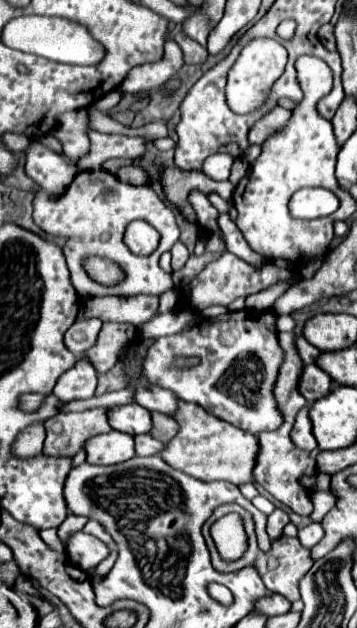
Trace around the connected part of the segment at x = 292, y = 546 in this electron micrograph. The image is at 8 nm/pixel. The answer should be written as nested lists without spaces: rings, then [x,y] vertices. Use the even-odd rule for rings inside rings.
[[[221,505],[221,507],[217,507],[217,509],[213,511],[213,515],[209,517],[209,521],[205,523],[203,535],[205,535],[205,541],[209,541],[207,547],[209,547],[209,551],[211,551],[211,563],[213,563],[213,567],[215,567],[219,573],[235,573],[235,571],[241,571],[241,569],[245,569],[245,567],[255,567],[271,593],[279,593],[279,595],[287,597],[291,603],[301,597],[301,595],[299,595],[299,581],[301,581],[301,579],[305,577],[305,573],[311,569],[313,561],[311,561],[311,557],[309,557],[309,549],[305,549],[305,547],[299,543],[297,537],[285,537],[285,535],[283,535],[283,537],[279,537],[279,539],[275,539],[275,541],[271,543],[271,549],[269,549],[267,553],[261,551],[261,549],[257,547],[257,537],[255,537],[255,529],[253,529],[253,519],[249,517],[249,511],[245,511],[245,509],[239,507],[239,505]],[[227,513],[239,513],[241,519],[243,519],[243,523],[245,523],[245,531],[247,531],[247,535],[249,535],[249,549],[247,549],[247,553],[245,553],[239,561],[235,561],[235,563],[225,563],[225,561],[221,561],[221,557],[219,557],[219,553],[217,553],[211,537],[209,537],[209,525],[211,525],[215,519],[219,519],[219,517],[223,517],[223,515],[227,515]]]

